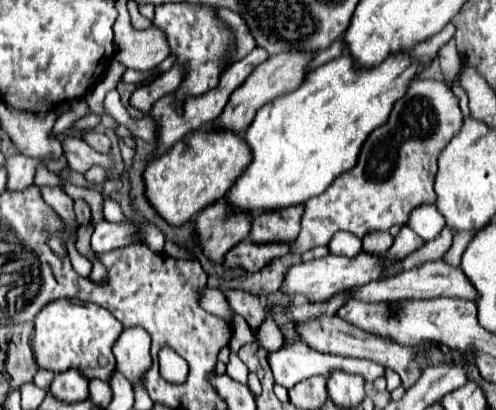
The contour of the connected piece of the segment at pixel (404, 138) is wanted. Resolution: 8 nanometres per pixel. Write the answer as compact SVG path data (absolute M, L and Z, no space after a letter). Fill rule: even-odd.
M415 78L415 82L409 84L407 94L395 102L387 122L369 134L369 138L361 148L359 162L355 164L355 168L335 178L333 184L323 194L309 198L303 204L305 212L301 216L301 230L297 238L291 242L291 254L301 256L303 252L315 246L329 244L331 236L337 230L347 230L347 232L357 230L351 234L363 238L371 230L389 230L393 224L405 226L413 208L435 202L433 180L437 170L437 158L441 150L447 146L447 142L451 142L451 138L461 130L461 126L463 126L463 116L451 88L445 82Z

